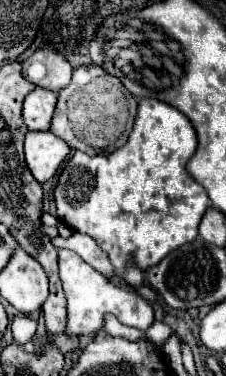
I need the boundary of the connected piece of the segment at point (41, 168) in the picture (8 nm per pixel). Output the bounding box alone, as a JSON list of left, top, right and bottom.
[24,131,70,183]

